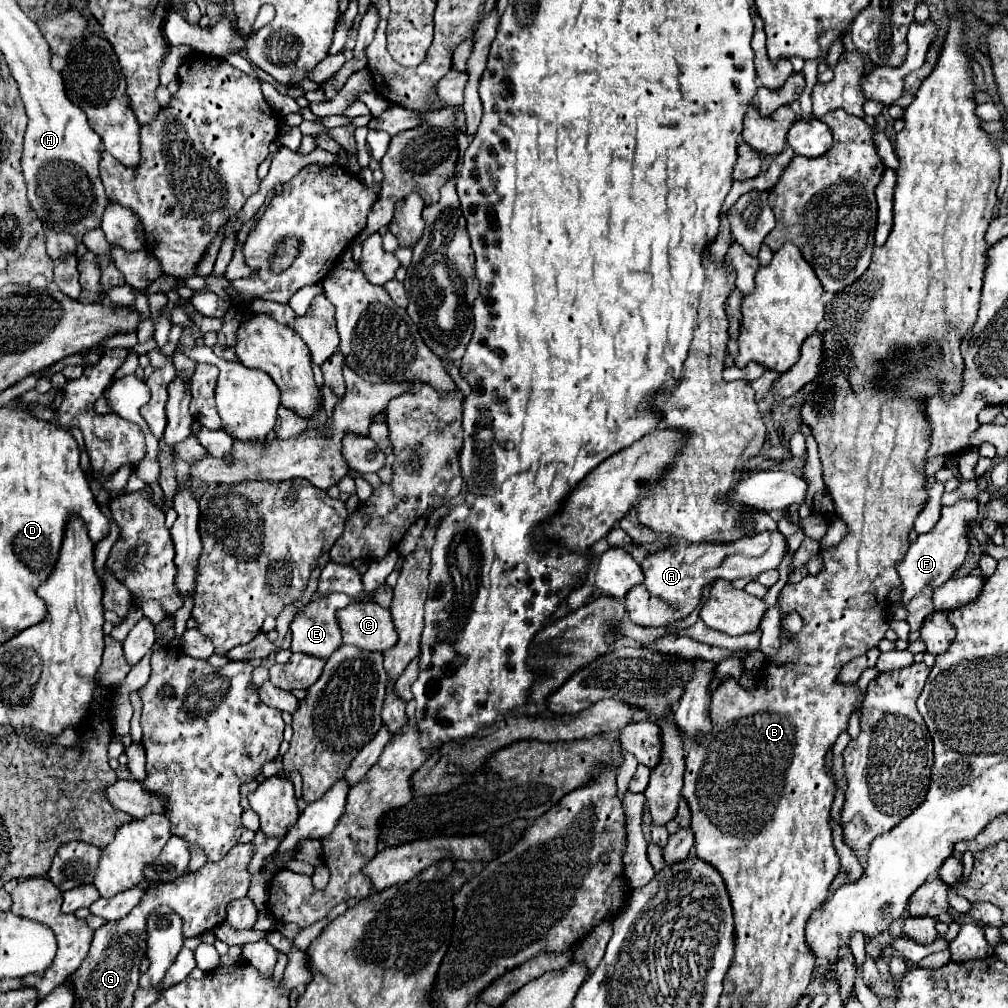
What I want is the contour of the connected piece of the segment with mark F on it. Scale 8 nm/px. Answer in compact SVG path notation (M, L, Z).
M958 501L952 507L942 507L942 517L936 523L936 527L928 533L922 533L916 537L916 541L910 543L904 559L898 563L898 575L902 579L902 603L908 605L916 593L920 593L924 587L930 587L936 591L942 587L948 579L956 575L956 571L962 567L966 551L968 551L968 523L974 521L978 515L978 503L976 501Z

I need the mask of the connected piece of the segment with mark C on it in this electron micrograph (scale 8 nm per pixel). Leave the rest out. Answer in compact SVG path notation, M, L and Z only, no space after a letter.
M350 603L336 613L342 641L364 651L388 651L398 643L390 609L378 603Z

